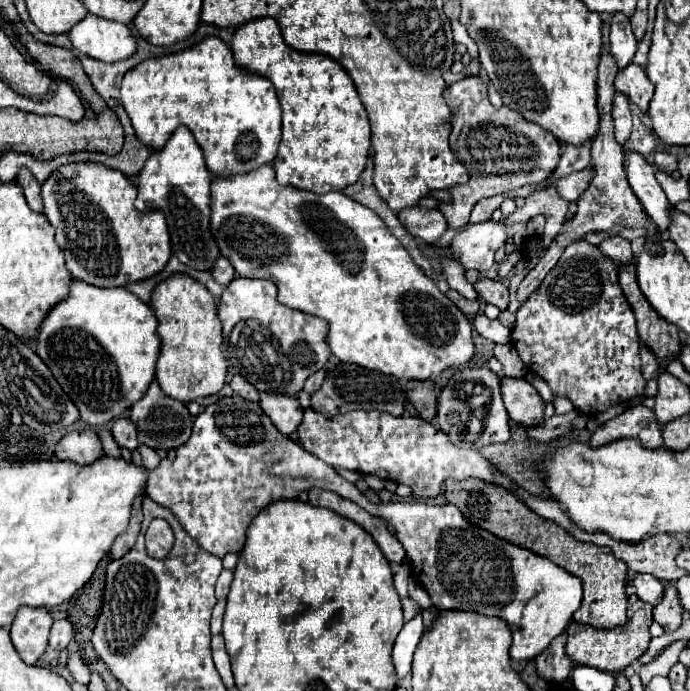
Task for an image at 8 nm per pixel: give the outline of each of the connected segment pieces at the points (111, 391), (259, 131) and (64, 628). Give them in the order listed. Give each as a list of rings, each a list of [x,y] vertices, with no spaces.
[[[73,279],[69,285],[69,295],[51,307],[49,315],[45,315],[43,323],[37,327],[33,341],[37,345],[35,353],[51,369],[57,383],[61,383],[63,391],[75,403],[81,419],[89,425],[105,425],[127,415],[125,411],[145,395],[149,383],[153,381],[155,361],[161,347],[155,329],[157,319],[153,309],[127,289],[101,289]]]
[[[213,35],[205,37],[191,49],[163,55],[161,59],[149,59],[133,67],[133,71],[127,71],[121,81],[121,103],[133,123],[137,137],[147,147],[161,149],[179,123],[187,125],[205,153],[209,171],[215,175],[245,173],[263,163],[271,163],[281,141],[281,109],[273,83],[263,75],[237,67],[231,47]]]
[[[67,619],[55,621],[51,627],[51,635],[49,635],[49,647],[55,651],[63,651],[71,643],[73,635],[75,635],[75,629]]]

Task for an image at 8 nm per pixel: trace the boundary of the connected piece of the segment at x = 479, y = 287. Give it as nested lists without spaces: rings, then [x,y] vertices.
[[[479,279],[475,285],[475,291],[481,299],[485,299],[487,303],[493,303],[497,305],[499,309],[507,309],[507,303],[509,303],[509,291],[507,287],[501,283],[501,281],[493,281],[493,279]]]

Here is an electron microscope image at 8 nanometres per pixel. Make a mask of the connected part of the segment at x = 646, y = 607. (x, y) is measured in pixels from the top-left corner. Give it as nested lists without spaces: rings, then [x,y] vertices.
[[[637,595],[629,597],[629,609],[627,609],[627,623],[621,627],[613,627],[613,629],[595,629],[591,625],[583,625],[577,621],[571,621],[571,625],[567,627],[567,655],[571,655],[571,659],[579,665],[587,665],[587,667],[595,667],[601,671],[609,671],[609,673],[617,673],[623,671],[625,667],[629,667],[637,657],[641,657],[649,645],[651,633],[649,627],[653,623],[651,617],[651,605],[641,601]]]

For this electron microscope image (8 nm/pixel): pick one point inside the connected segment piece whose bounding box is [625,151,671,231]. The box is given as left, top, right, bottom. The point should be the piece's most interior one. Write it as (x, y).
(641, 176)

